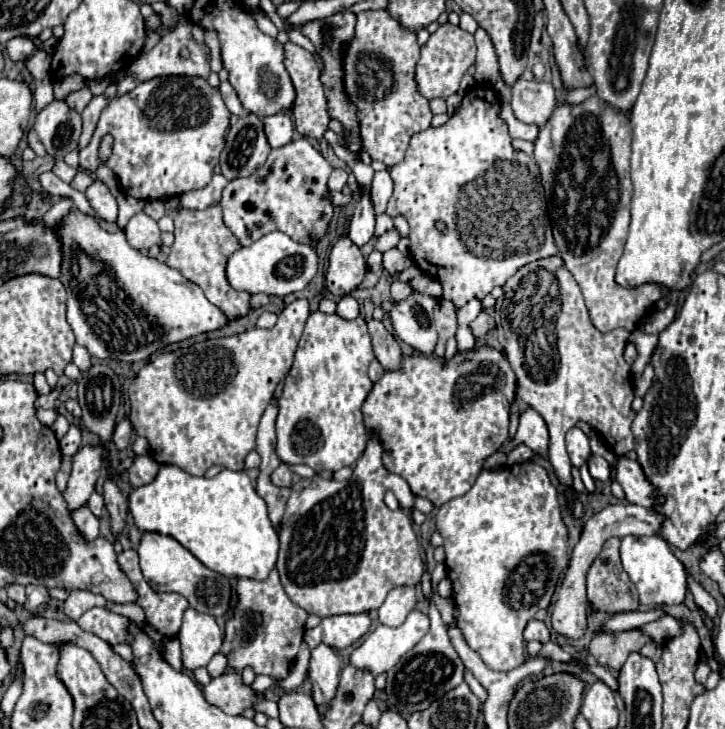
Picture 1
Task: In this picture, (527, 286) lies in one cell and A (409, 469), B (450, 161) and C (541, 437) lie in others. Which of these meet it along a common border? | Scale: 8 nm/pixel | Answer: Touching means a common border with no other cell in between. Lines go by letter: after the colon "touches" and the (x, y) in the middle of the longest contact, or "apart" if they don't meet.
A: touches (513, 371)
B: touches (528, 263)
C: touches (545, 425)

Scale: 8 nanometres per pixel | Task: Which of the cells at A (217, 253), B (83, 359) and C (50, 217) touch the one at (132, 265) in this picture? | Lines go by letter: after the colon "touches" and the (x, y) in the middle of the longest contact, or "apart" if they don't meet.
A: touches (200, 288)
B: touches (85, 348)
C: touches (63, 215)

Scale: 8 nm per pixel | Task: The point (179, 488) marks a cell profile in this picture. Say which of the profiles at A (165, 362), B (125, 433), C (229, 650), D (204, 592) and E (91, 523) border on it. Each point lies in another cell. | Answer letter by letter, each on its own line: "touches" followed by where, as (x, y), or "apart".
A: touches (183, 469)
B: apart
C: touches (258, 579)
D: touches (189, 551)
E: apart

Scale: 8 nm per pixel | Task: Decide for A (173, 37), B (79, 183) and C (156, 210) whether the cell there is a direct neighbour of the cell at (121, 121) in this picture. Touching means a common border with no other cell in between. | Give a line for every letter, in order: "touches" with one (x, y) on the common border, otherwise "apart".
A: touches (172, 75)
B: touches (86, 170)
C: touches (155, 199)

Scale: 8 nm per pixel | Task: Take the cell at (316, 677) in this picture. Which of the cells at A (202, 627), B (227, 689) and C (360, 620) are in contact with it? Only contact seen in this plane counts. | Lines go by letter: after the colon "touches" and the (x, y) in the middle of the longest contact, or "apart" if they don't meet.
A: apart
B: apart
C: touches (327, 645)

